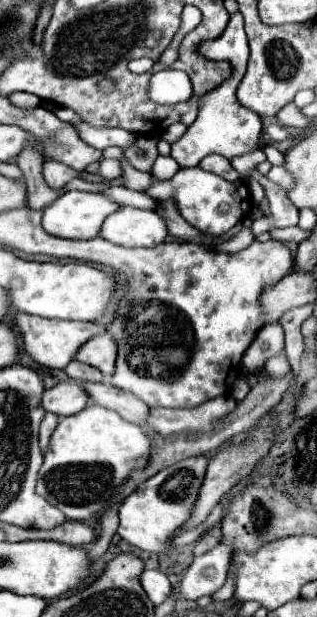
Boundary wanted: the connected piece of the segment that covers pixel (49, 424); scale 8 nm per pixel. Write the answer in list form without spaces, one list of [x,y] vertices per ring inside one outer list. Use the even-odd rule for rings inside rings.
[[[46,414],[46,416],[44,416],[44,420],[42,420],[42,424],[40,424],[40,448],[46,448],[48,438],[50,438],[50,434],[54,432],[56,424],[58,424],[58,416],[54,416],[54,414]]]

